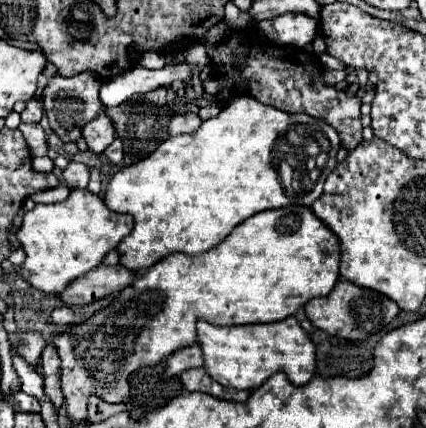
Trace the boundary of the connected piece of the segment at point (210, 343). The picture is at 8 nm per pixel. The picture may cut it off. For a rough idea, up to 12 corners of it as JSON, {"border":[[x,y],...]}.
{"border":[[295,317],[199,321],[207,373],[253,391],[277,371],[301,387],[315,345]]}

